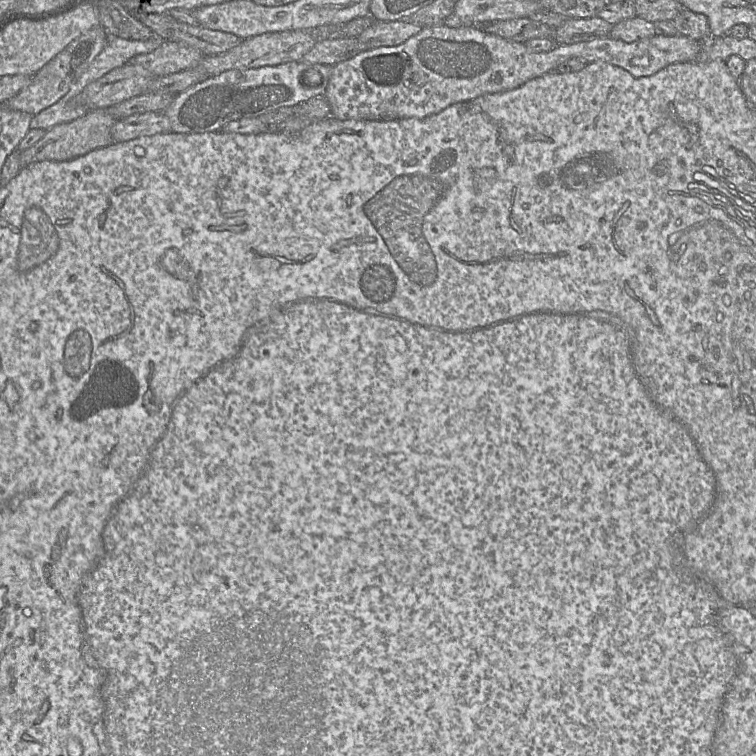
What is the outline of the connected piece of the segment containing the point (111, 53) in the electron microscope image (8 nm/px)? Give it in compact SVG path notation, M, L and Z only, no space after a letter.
M157 35L144 41L109 36L103 50L89 66L89 82L98 80L109 71L126 64L137 55L154 51L162 42L163 39Z

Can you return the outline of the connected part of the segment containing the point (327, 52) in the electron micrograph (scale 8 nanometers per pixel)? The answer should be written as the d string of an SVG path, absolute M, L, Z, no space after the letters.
M357 37L326 38L317 41L301 61L334 66L366 49L368 48Z

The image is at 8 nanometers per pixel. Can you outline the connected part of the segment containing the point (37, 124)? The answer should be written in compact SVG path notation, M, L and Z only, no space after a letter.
M59 100L32 117L30 127L48 130L55 125L71 122L88 110L73 100Z

